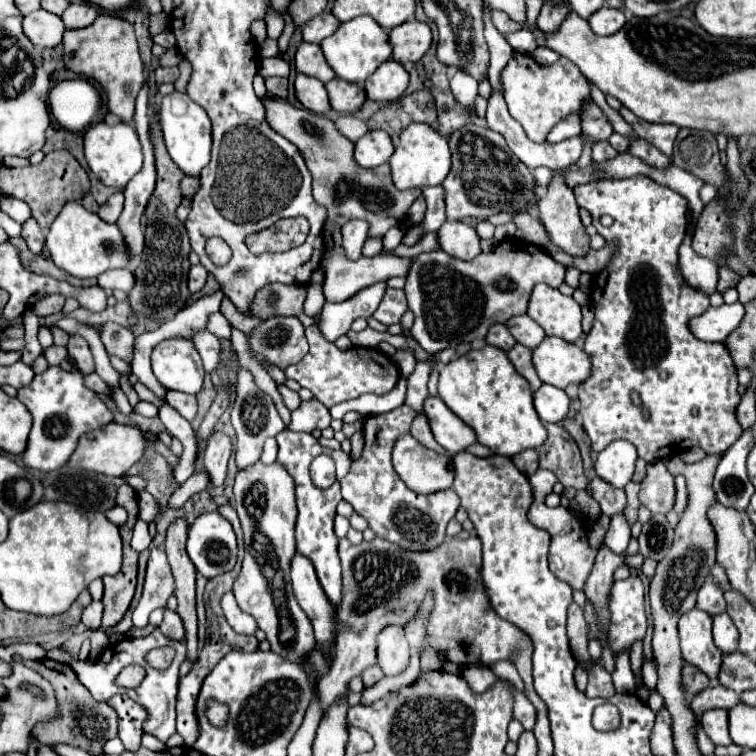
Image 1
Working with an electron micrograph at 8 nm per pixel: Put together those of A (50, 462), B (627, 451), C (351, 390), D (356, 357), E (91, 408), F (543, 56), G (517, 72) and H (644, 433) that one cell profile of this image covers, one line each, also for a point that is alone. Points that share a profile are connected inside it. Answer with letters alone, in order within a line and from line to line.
A E
B
C D
F
G
H

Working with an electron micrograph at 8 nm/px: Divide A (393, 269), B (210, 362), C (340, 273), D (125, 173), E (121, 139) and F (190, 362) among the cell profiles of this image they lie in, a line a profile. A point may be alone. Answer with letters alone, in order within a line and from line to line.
A C
B
D E
F

